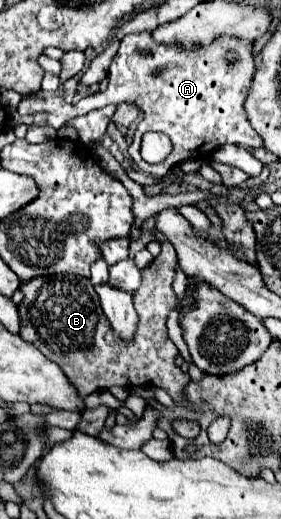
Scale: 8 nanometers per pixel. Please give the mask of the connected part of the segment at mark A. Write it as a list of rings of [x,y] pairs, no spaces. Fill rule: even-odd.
[[[149,31],[141,35],[125,35],[109,67],[109,85],[105,91],[87,95],[79,103],[67,103],[61,95],[37,95],[21,99],[17,113],[31,115],[37,111],[47,111],[49,125],[61,129],[61,125],[71,117],[85,115],[109,104],[133,101],[145,117],[133,135],[129,155],[139,171],[151,177],[161,177],[177,163],[187,159],[205,159],[225,143],[253,149],[263,147],[263,139],[251,127],[245,113],[245,99],[251,91],[251,81],[255,75],[251,47],[253,45],[249,45],[249,41],[225,37],[225,41],[215,41],[209,49],[181,53],[177,49],[165,49],[165,45],[153,45]],[[147,131],[161,131],[173,143],[169,157],[157,165],[145,163],[139,155],[141,137]]]

